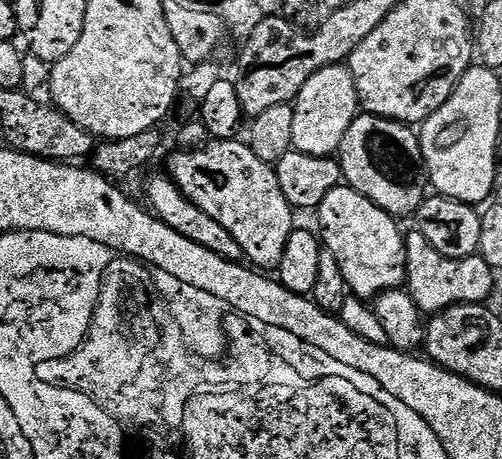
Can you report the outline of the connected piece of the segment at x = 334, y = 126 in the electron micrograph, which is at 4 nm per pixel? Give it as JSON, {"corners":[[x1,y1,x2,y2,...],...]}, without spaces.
{"corners":[[333,64,330,68,320,68,307,86,299,90,295,101,295,134,293,147,303,154,332,157,340,149,347,126,359,115,359,101,353,76,348,67]]}

